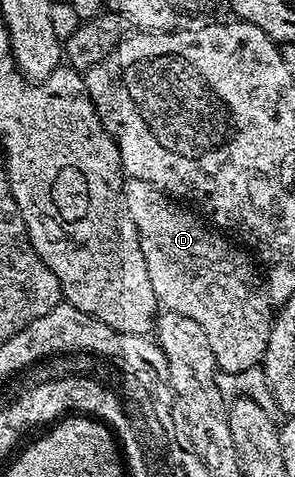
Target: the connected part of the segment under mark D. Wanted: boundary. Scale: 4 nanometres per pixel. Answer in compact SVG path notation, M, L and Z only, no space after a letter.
M126 177L123 180L122 202L136 227L140 251L144 251L144 267L148 267L148 279L152 279L152 291L156 291L159 306L172 313L188 315L188 319L200 323L204 335L208 335L208 344L212 346L214 363L219 370L236 373L257 366L268 347L272 302L263 274L256 268L251 254L229 236L211 228L197 212L189 213L185 204L152 183L144 183L144 179Z

